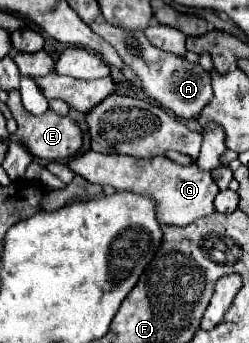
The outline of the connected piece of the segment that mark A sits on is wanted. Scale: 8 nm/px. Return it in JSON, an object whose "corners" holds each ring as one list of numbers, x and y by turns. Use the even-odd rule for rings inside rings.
{"corners":[[98,18,90,24,90,28,104,38,124,60,124,64,138,76,142,90,156,102,160,102,166,110,174,112,178,118,184,120,198,120,204,106,212,100,212,76,206,72,198,62,188,62,176,54,160,50,148,42,142,30,124,30,120,26,108,24,104,18]]}

